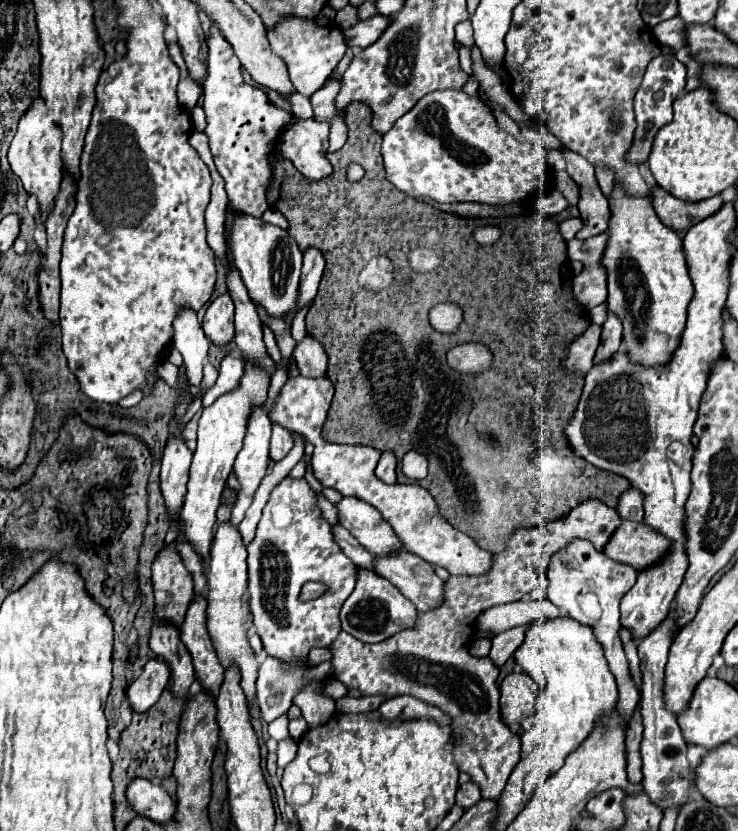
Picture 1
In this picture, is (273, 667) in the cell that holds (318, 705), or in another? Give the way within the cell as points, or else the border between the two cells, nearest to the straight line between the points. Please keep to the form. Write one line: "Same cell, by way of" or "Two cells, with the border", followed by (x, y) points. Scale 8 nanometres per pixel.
Two cells, with the border (292, 705), (293, 698), (305, 686), (313, 682), (322, 682)

